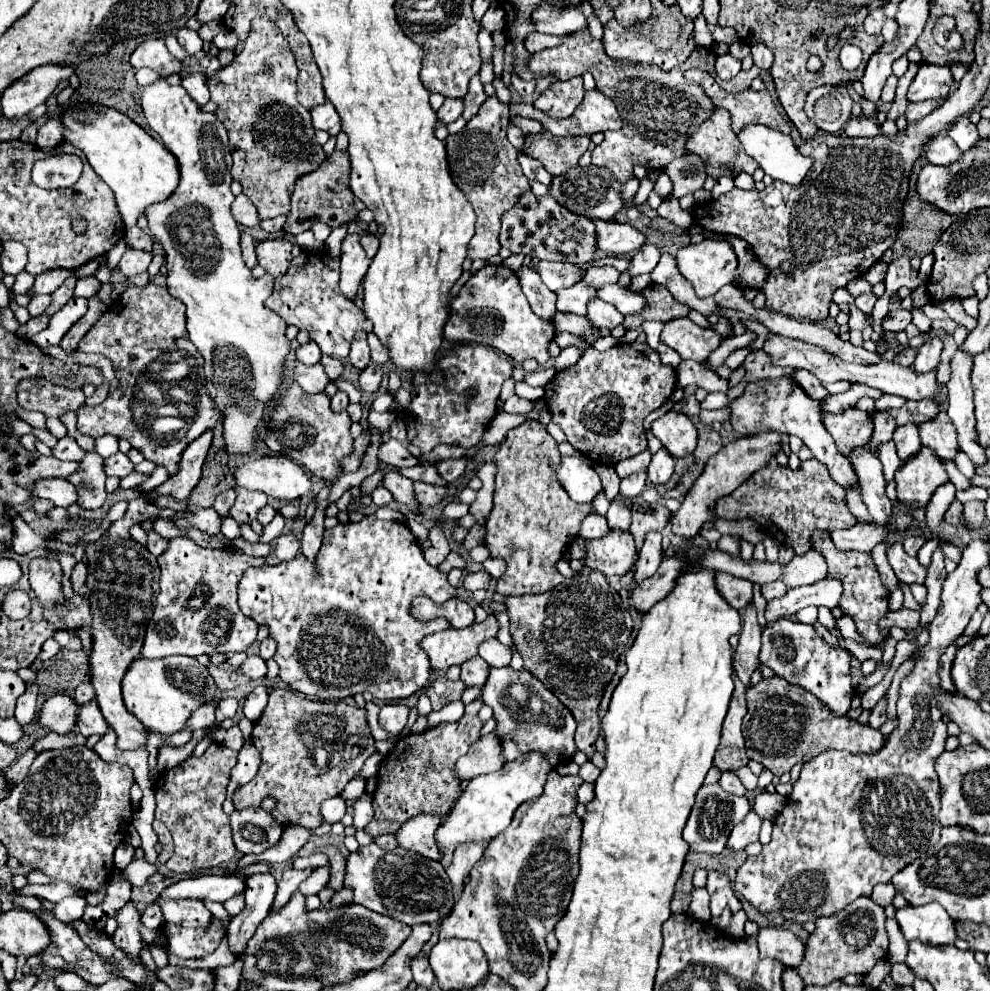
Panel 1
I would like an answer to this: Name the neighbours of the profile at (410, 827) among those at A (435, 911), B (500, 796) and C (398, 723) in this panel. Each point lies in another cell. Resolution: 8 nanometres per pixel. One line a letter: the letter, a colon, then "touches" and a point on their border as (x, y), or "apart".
A: touches (418, 853)
B: touches (436, 840)
C: apart

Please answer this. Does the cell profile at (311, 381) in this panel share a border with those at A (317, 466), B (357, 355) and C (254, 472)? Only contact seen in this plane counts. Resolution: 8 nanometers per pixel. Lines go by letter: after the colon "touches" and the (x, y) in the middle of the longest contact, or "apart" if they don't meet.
A: touches (306, 391)
B: apart
C: apart

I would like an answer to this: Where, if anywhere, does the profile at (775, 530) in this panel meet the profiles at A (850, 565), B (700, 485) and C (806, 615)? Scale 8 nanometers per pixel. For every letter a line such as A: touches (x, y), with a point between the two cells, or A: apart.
A: touches (813, 533)
B: touches (740, 485)
C: apart

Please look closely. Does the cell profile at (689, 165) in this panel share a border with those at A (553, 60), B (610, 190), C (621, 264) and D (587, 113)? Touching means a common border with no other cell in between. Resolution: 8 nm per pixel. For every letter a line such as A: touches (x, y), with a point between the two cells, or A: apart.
A: touches (673, 159)
B: apart
C: apart
D: apart

